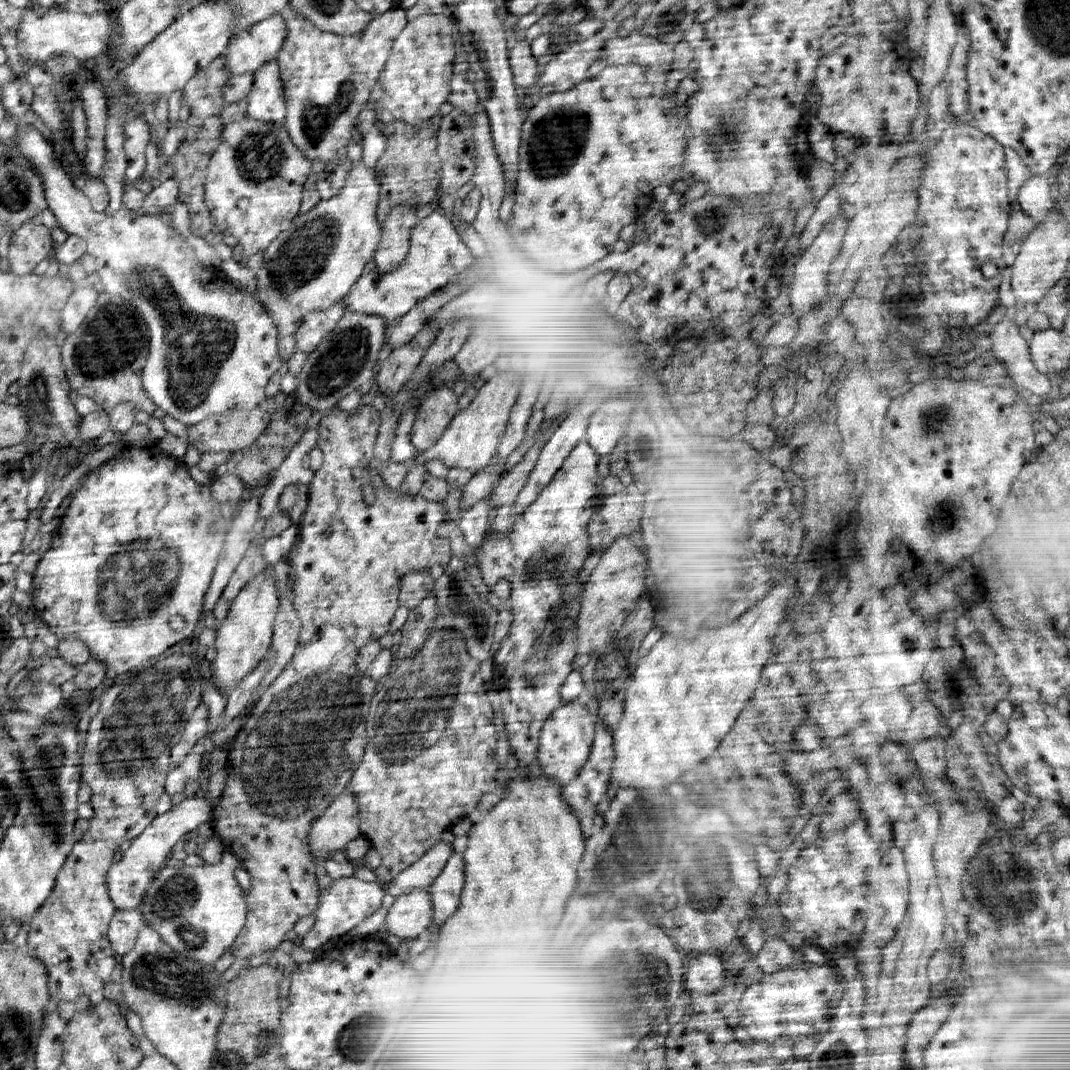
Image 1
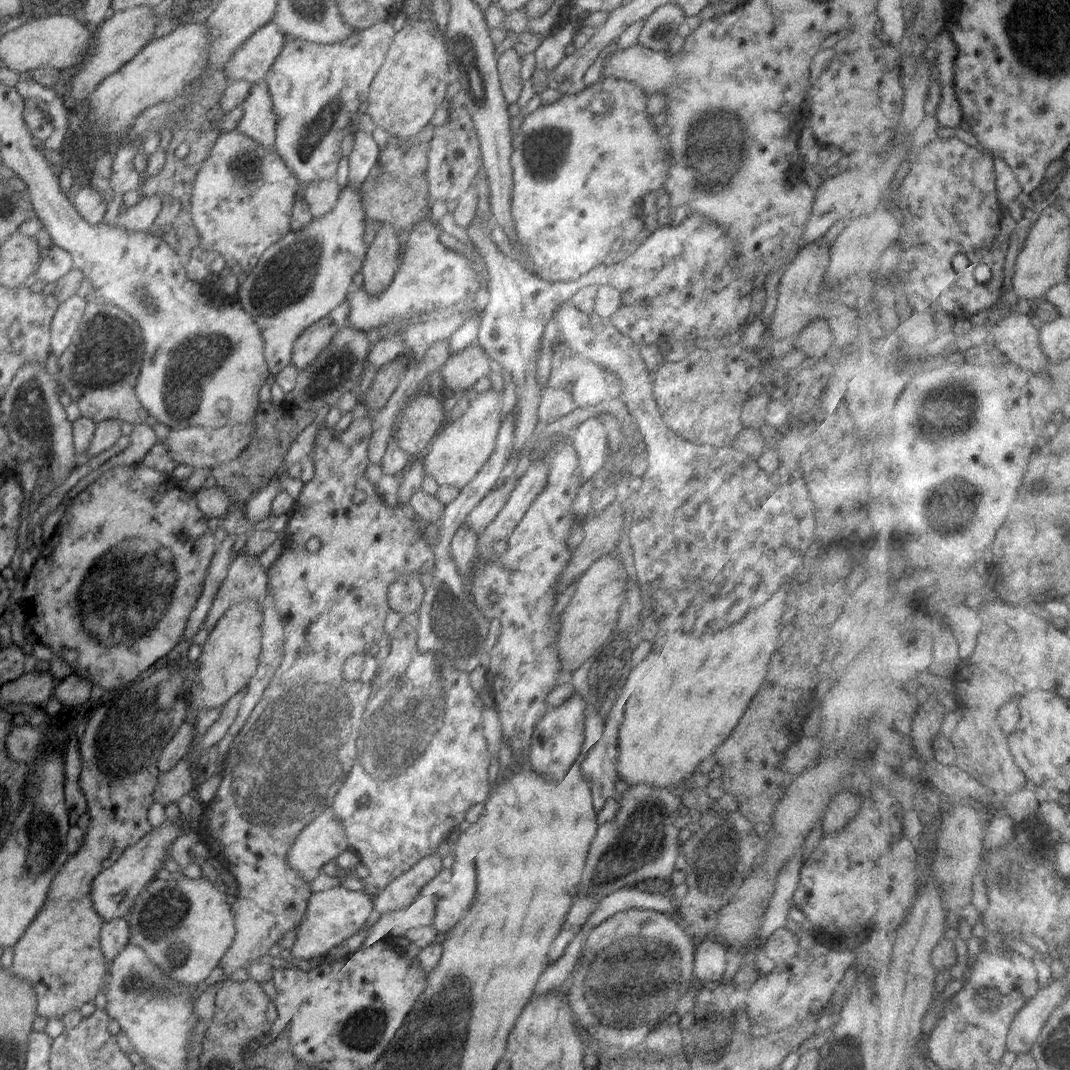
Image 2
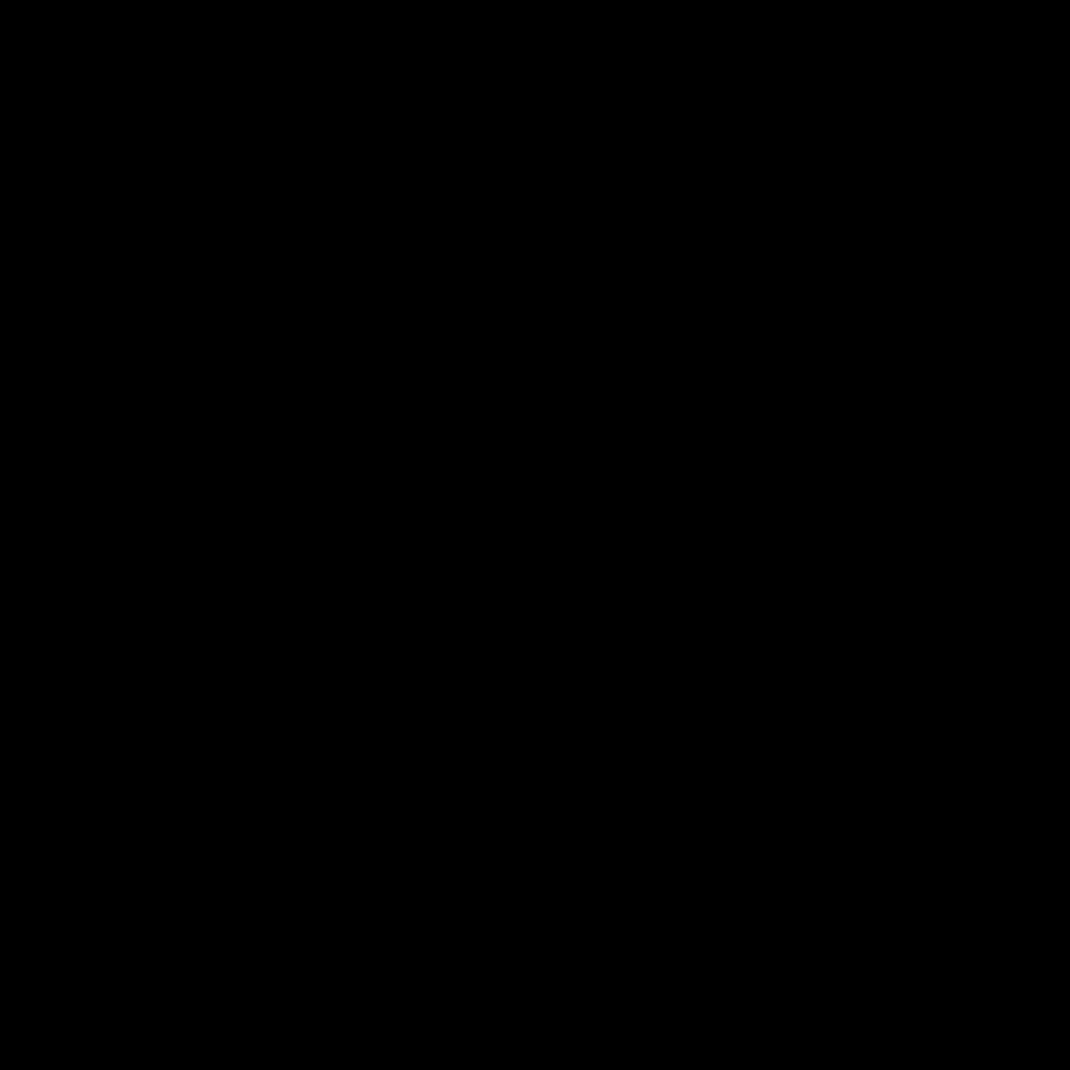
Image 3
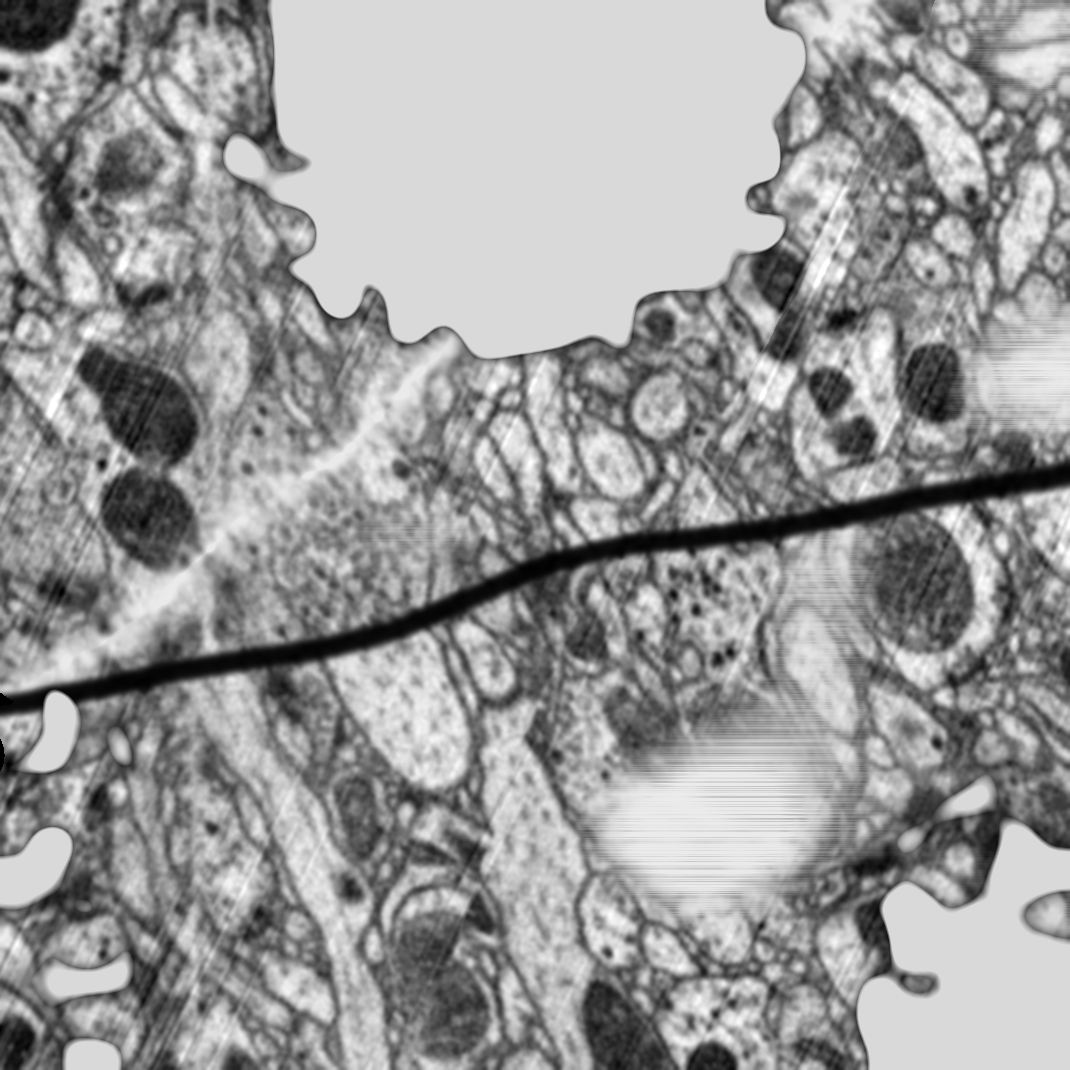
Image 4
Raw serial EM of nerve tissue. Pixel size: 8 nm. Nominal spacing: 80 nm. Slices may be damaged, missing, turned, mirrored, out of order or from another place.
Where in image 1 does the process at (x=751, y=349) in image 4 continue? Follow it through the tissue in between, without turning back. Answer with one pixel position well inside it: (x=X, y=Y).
(x=316, y=326)

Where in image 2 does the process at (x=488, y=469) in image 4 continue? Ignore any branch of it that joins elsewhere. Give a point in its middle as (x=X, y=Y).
(x=590, y=440)

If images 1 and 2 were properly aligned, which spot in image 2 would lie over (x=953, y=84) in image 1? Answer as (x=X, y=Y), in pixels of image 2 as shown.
(x=943, y=95)

